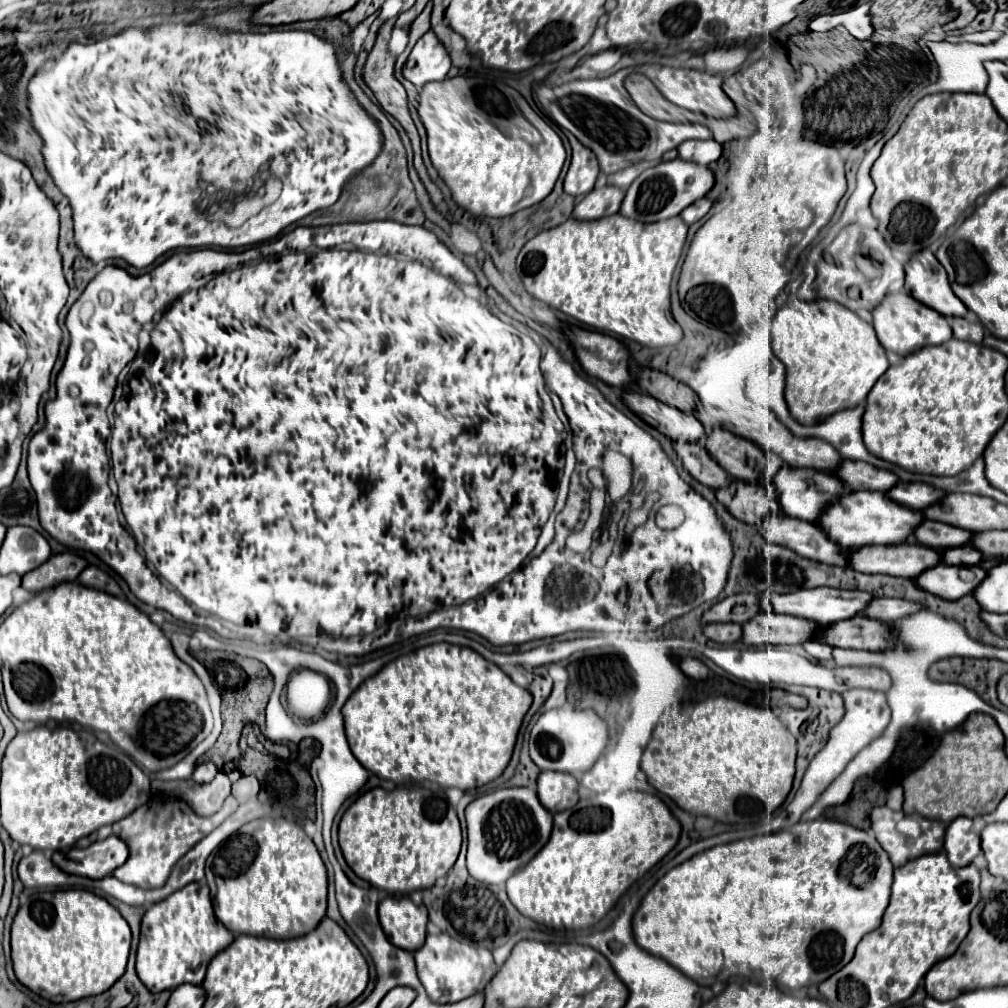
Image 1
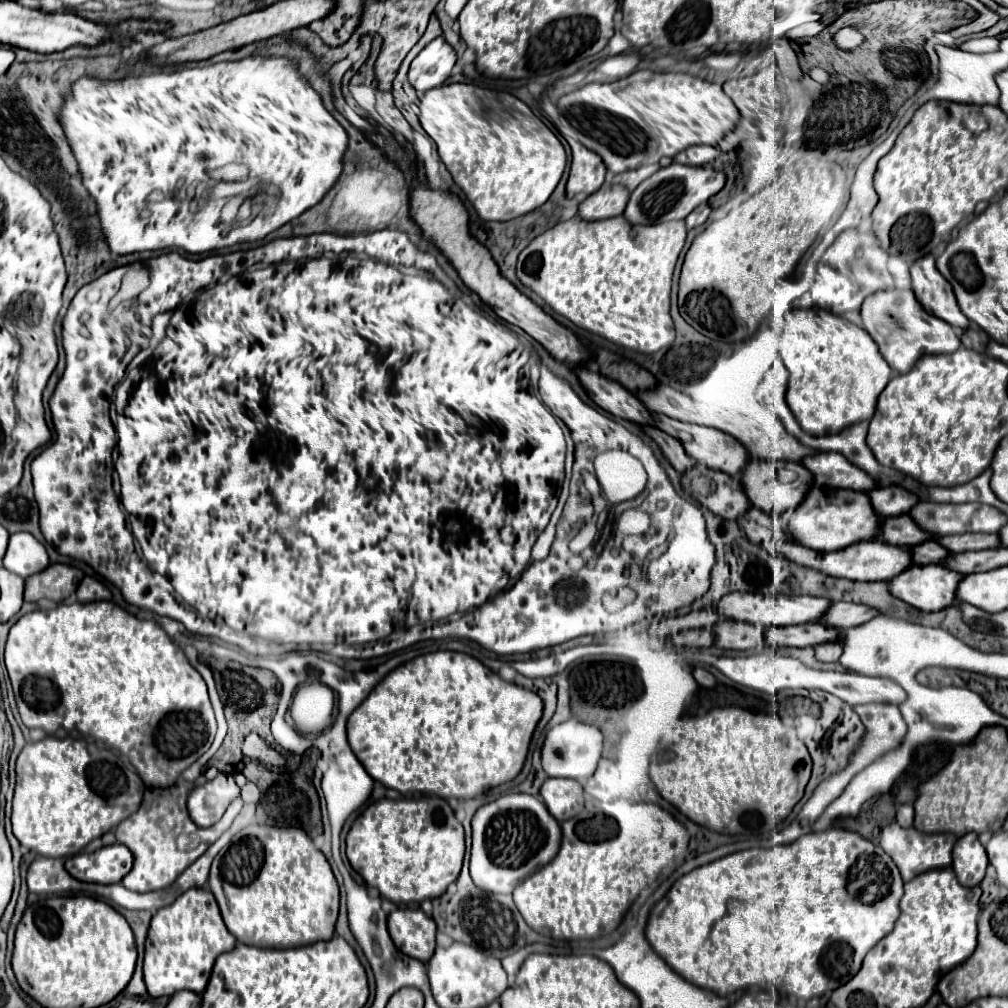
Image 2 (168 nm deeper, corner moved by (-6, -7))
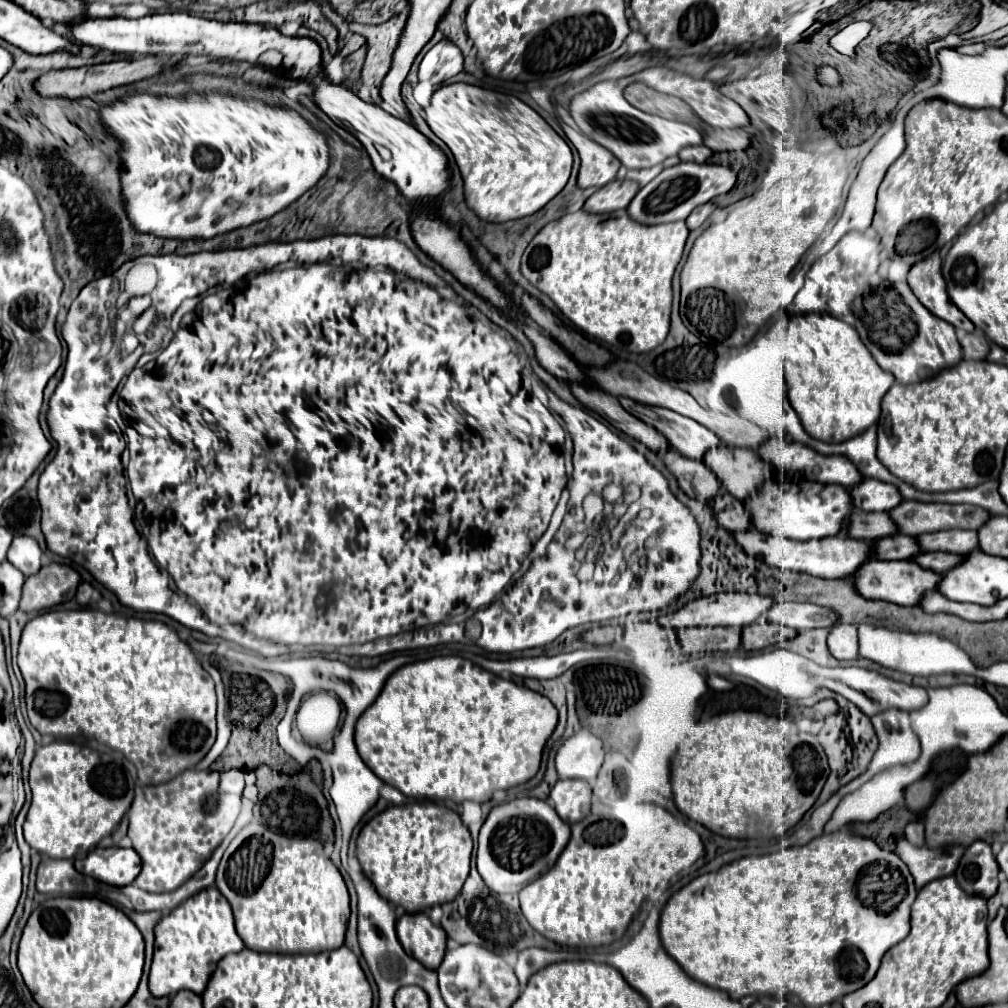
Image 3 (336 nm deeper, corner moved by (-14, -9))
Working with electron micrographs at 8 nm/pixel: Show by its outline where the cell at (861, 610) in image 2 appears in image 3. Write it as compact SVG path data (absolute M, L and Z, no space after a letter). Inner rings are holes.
M776 602L764 612L764 618L794 630L824 628L824 626L832 626L836 620L834 614L830 614L830 608L798 604L798 602L782 602L782 604Z

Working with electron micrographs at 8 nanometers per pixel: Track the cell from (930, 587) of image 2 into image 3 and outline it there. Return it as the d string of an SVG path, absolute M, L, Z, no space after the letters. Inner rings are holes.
M868 560L862 564L854 574L854 588L858 594L870 600L886 600L900 606L916 606L926 590L936 590L936 584L940 580L940 574L934 574L932 570L924 570L918 564L910 560L900 562L882 562L882 560Z

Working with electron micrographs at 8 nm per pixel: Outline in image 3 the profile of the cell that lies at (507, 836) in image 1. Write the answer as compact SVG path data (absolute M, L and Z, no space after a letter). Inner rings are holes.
M516 798L494 806L480 828L478 836L478 872L486 886L496 894L516 894L550 870L570 840L570 826L562 822L556 810L538 798Z

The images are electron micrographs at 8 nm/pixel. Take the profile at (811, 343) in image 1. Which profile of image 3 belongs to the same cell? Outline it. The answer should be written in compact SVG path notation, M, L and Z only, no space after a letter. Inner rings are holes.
M798 314L788 322L786 384L804 430L822 442L844 442L880 418L880 402L894 376L886 374L862 346L858 332L830 314Z

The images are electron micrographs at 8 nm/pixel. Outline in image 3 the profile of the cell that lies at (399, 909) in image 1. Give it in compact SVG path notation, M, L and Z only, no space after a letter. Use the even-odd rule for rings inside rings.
M404 914L396 924L396 932L406 954L422 966L436 970L442 964L448 936L442 926L432 924L426 914Z

